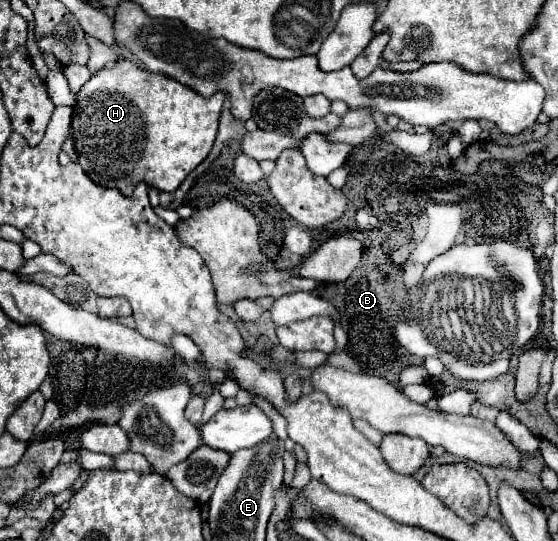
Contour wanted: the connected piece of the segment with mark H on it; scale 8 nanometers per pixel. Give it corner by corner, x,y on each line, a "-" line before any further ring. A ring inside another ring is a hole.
125,59
115,61
103,71
97,71
77,93
71,129
79,165
93,183
101,187
115,187
125,197
129,197
135,185
141,181
157,191
173,193
181,181
209,155
215,143
223,101
225,93
221,91
211,97
201,97
167,75
139,69
135,63

